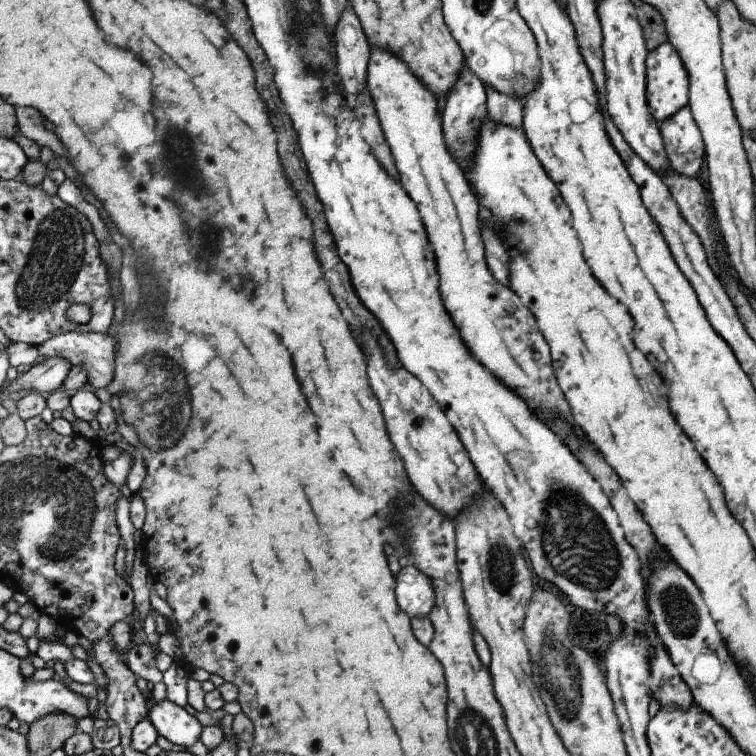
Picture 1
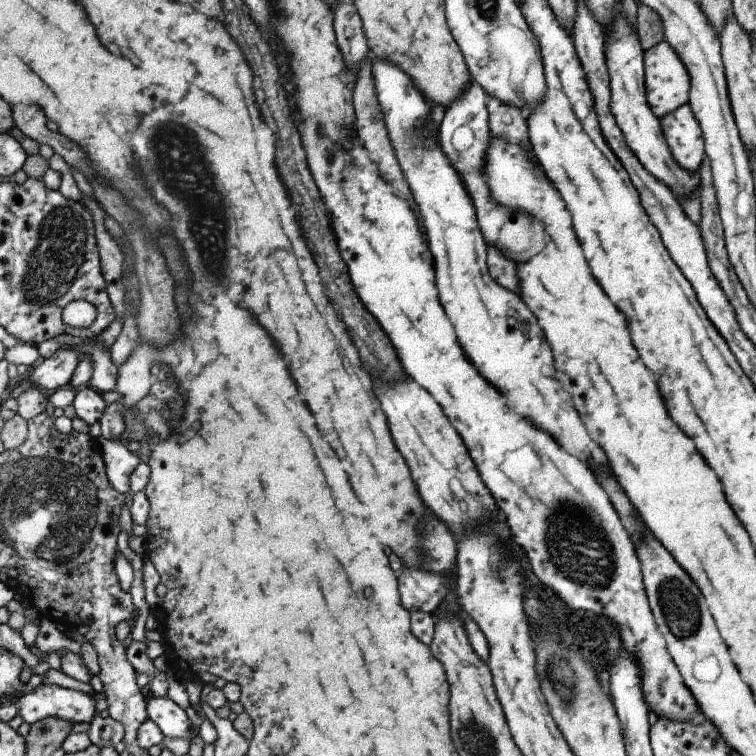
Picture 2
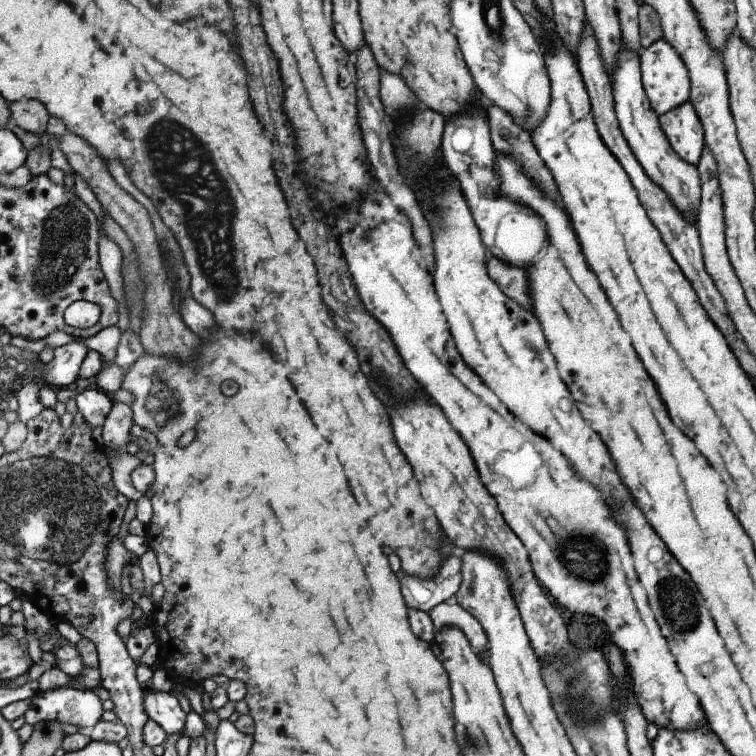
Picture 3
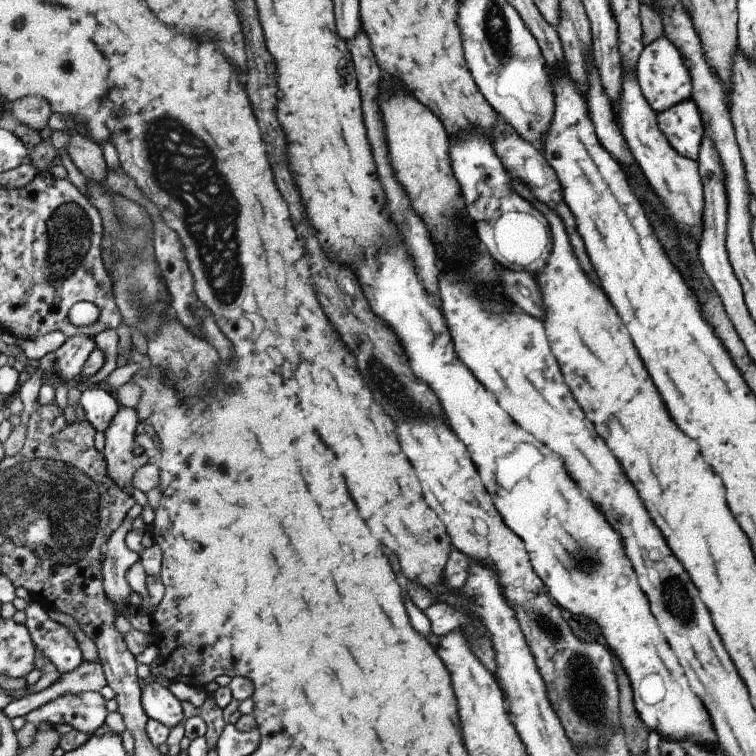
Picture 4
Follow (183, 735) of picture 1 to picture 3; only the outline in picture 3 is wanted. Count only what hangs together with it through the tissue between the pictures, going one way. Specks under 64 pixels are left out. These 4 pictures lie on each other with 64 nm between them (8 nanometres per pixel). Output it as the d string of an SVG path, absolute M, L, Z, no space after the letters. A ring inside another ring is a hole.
M149 688L145 706L151 720L157 720L157 724L161 724L169 734L183 732L187 712L183 710L179 696L175 696L173 692L155 692Z

